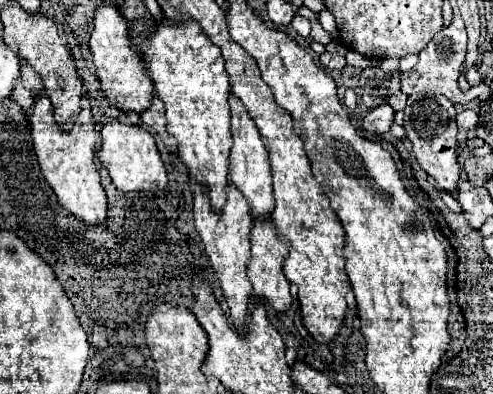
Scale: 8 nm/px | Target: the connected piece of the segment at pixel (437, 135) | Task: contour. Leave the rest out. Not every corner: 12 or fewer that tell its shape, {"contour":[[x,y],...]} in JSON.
{"contour":[[410,95],[404,129],[438,189],[456,191],[456,109]]}

